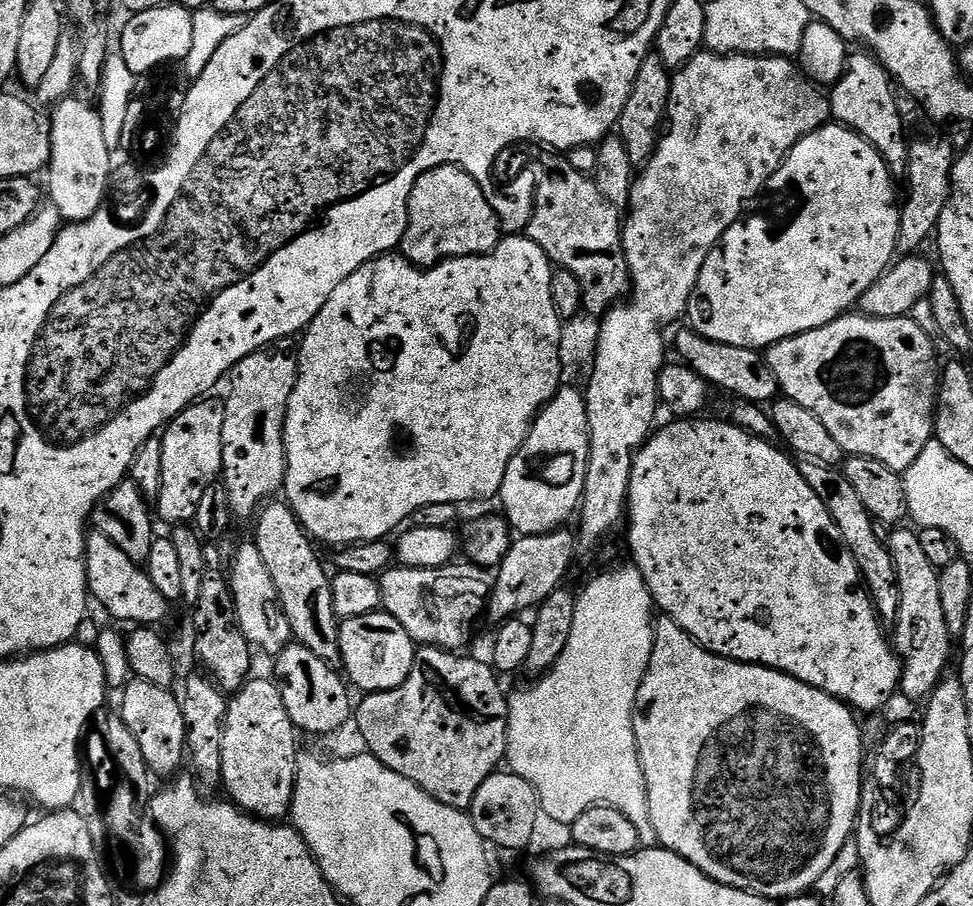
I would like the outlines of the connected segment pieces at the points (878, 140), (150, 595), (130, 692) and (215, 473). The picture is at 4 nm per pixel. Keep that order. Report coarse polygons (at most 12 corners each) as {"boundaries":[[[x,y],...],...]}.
{"boundaries":[[[864,50],[830,88],[832,120],[866,138],[893,177],[910,139],[892,77]],[[98,530],[88,594],[127,626],[160,626],[170,601]],[[135,678],[118,718],[153,777],[186,764],[184,706],[175,691]],[[201,398],[162,432],[168,526],[195,521],[221,479],[224,400]]]}

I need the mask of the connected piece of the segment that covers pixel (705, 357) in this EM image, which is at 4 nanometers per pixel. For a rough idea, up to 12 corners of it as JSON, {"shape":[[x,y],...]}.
{"shape":[[676,336],[679,359],[737,401],[768,406],[781,395],[755,348]]}

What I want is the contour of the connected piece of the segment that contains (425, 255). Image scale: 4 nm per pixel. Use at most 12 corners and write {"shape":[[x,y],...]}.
{"shape":[[459,165],[420,175],[401,255],[483,256],[499,213]]}

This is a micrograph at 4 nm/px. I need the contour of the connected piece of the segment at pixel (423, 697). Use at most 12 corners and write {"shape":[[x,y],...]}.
{"shape":[[417,647],[363,697],[371,755],[453,810],[505,763],[491,663]]}

